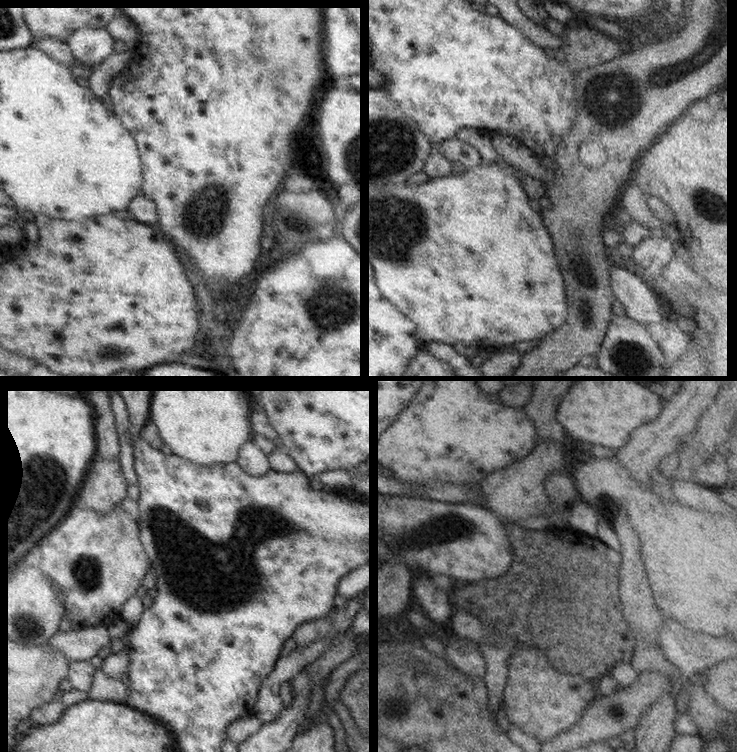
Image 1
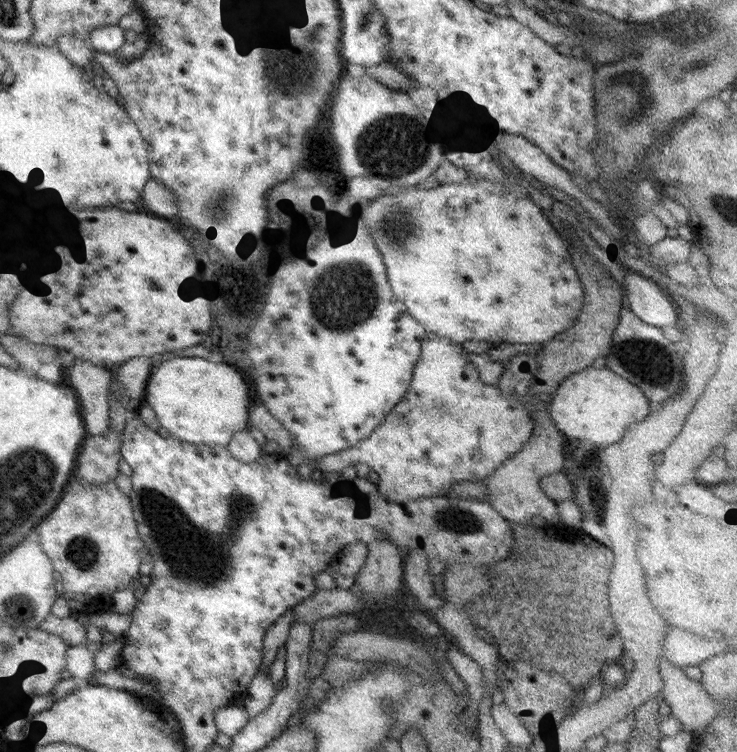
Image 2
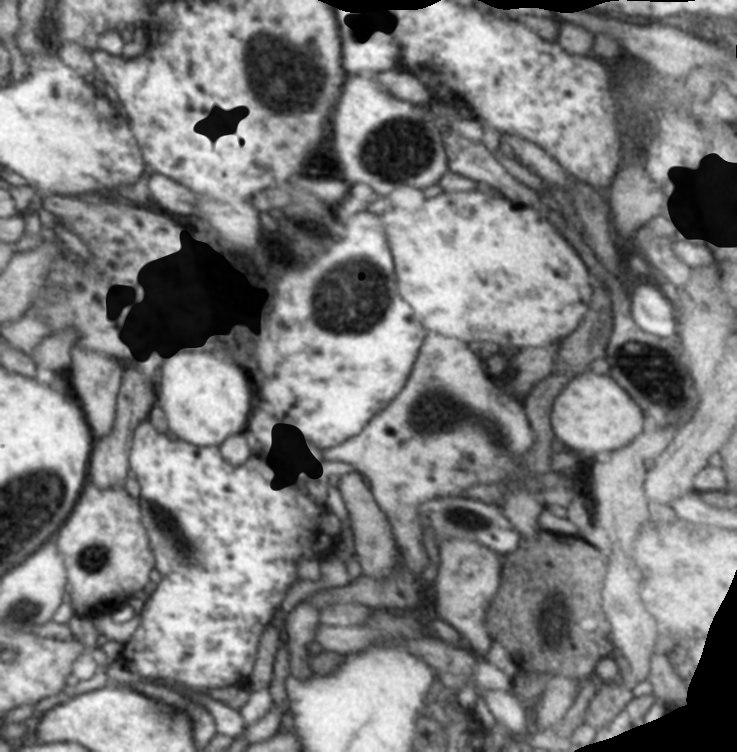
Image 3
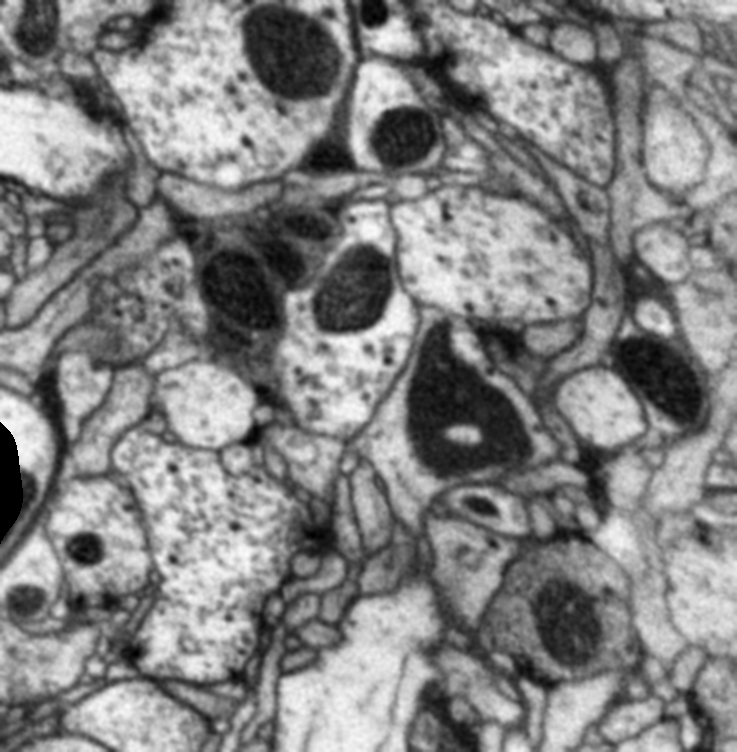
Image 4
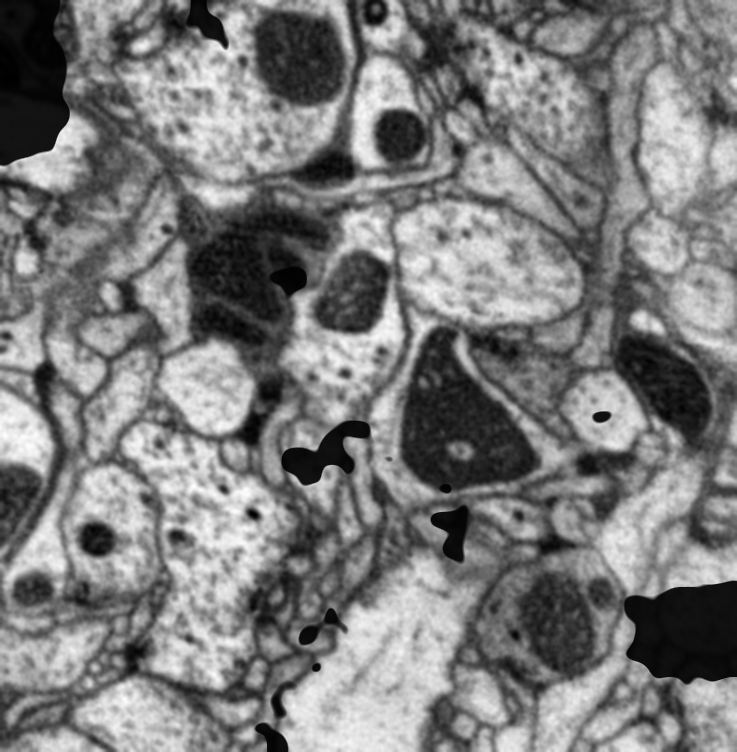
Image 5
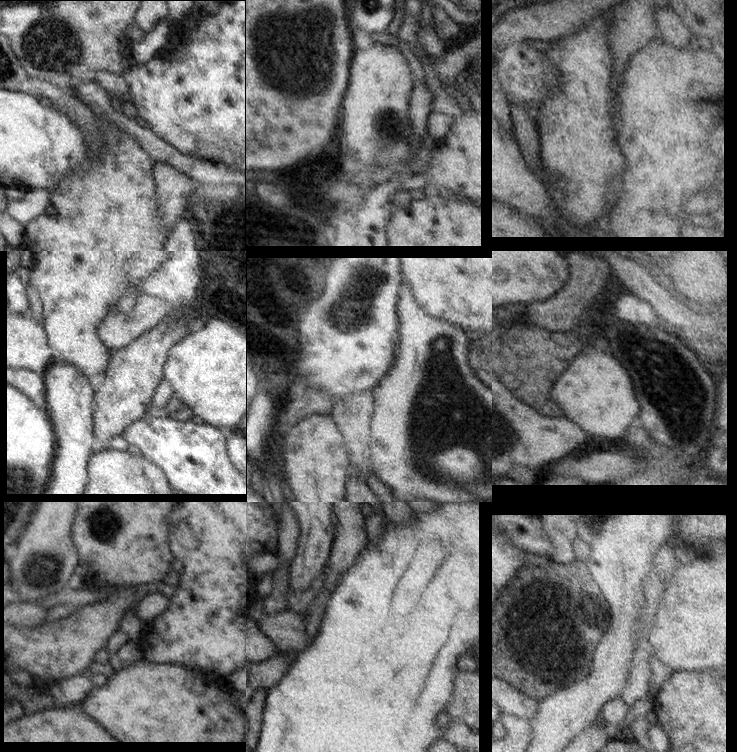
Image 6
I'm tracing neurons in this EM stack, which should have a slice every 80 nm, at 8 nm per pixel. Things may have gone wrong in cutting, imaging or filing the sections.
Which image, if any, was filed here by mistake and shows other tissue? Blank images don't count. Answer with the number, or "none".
none

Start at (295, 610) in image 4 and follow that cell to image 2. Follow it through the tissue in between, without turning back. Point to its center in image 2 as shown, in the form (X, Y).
(259, 732)

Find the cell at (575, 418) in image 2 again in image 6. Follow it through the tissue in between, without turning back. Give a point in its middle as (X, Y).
(594, 392)

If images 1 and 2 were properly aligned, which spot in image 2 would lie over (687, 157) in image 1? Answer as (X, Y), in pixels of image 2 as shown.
(697, 157)

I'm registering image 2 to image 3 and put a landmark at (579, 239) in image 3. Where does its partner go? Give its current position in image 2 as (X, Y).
(571, 235)

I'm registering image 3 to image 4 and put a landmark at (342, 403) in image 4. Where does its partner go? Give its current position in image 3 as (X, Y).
(332, 403)

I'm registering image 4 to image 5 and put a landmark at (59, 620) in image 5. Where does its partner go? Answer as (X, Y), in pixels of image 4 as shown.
(60, 623)

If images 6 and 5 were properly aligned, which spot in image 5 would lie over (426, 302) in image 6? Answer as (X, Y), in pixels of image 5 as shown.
(425, 296)

